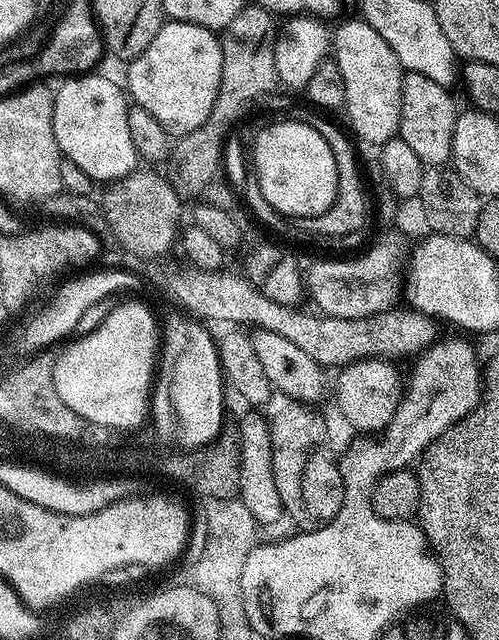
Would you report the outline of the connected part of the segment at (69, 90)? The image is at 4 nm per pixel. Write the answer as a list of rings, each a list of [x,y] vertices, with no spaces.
[[[99,72],[71,76],[60,82],[63,83],[59,90],[57,86],[54,91],[53,104],[53,132],[57,136],[59,153],[66,161],[77,164],[77,168],[81,168],[81,172],[85,172],[96,183],[110,184],[130,174],[136,169],[140,156],[135,150],[133,136],[129,136],[129,98],[124,87],[120,83],[119,87],[111,78],[102,78]]]

